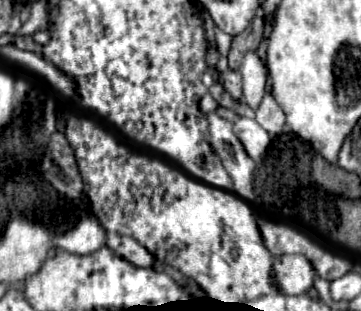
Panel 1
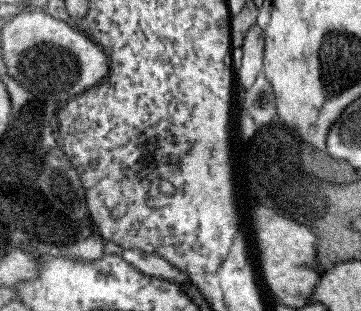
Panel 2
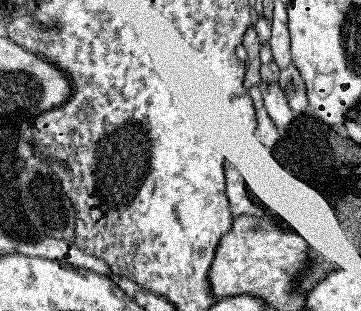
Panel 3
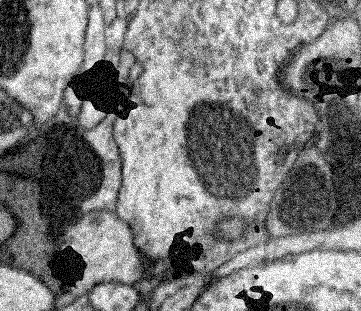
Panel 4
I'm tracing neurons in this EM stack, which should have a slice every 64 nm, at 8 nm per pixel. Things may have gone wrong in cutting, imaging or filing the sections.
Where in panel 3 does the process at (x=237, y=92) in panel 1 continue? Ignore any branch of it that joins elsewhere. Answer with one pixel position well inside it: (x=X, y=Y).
(x=264, y=29)

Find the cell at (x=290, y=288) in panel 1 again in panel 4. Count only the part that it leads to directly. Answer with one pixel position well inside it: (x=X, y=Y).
(x=115, y=300)

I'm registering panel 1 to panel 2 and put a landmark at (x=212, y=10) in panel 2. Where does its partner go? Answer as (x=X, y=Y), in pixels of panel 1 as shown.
(x=191, y=30)

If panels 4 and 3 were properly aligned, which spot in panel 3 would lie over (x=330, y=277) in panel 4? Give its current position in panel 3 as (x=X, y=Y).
(x=25, y=281)

